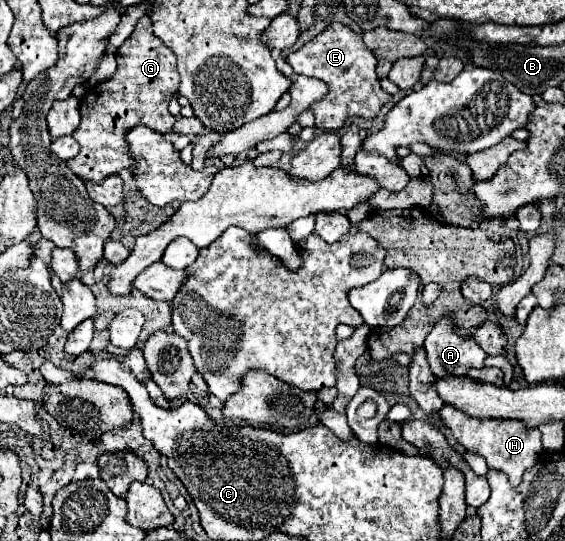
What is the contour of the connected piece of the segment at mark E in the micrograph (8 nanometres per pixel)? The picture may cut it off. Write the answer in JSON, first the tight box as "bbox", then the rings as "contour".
{"bbox":[287,22,391,132],"contour":[[[333,22],[327,30],[323,30],[319,36],[315,36],[311,42],[307,42],[303,48],[287,56],[287,62],[293,66],[297,74],[313,76],[329,86],[329,94],[315,102],[311,106],[315,114],[315,126],[327,132],[339,130],[347,118],[351,116],[363,116],[373,118],[377,116],[379,108],[391,98],[387,92],[381,90],[379,78],[377,78],[377,58],[373,52],[363,44],[361,36],[355,34],[349,26]]]}

